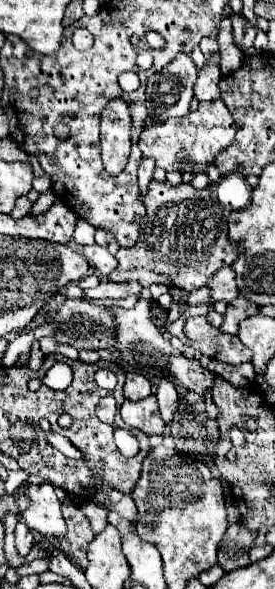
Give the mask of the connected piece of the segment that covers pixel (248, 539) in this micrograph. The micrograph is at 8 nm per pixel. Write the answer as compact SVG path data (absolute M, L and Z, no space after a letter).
M242 522L230 524L218 546L218 564L226 572L236 570L240 566L248 566L248 550L256 544L256 536L258 532L248 530Z

